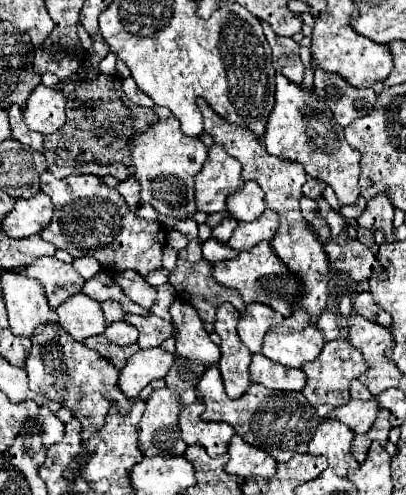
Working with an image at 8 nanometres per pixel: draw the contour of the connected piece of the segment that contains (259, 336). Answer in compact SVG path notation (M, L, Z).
M250 303L246 305L246 311L240 315L238 335L252 353L260 353L264 335L272 329L272 325L280 325L282 321L282 315L272 311L270 307L262 303Z

